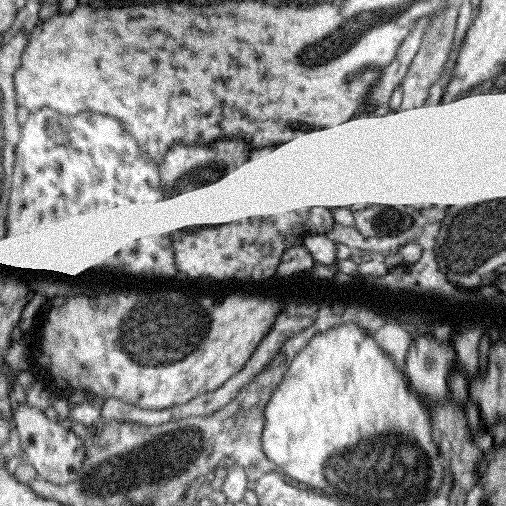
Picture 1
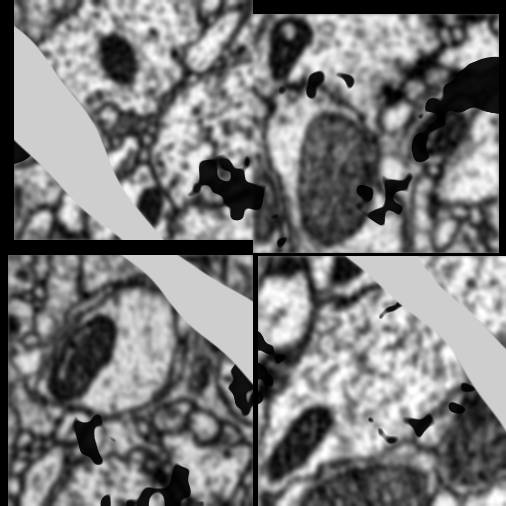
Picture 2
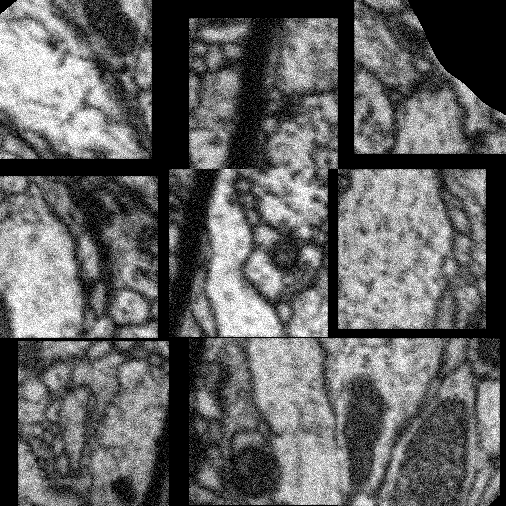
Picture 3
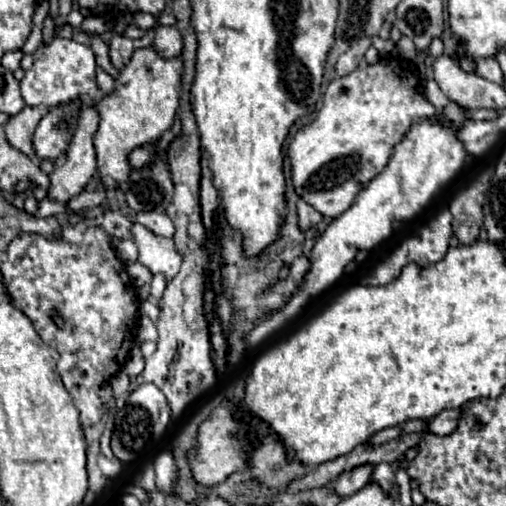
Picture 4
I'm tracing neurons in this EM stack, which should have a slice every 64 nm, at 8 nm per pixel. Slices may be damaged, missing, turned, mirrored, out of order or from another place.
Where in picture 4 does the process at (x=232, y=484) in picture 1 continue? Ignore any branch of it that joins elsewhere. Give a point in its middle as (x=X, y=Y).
(x=168, y=41)

